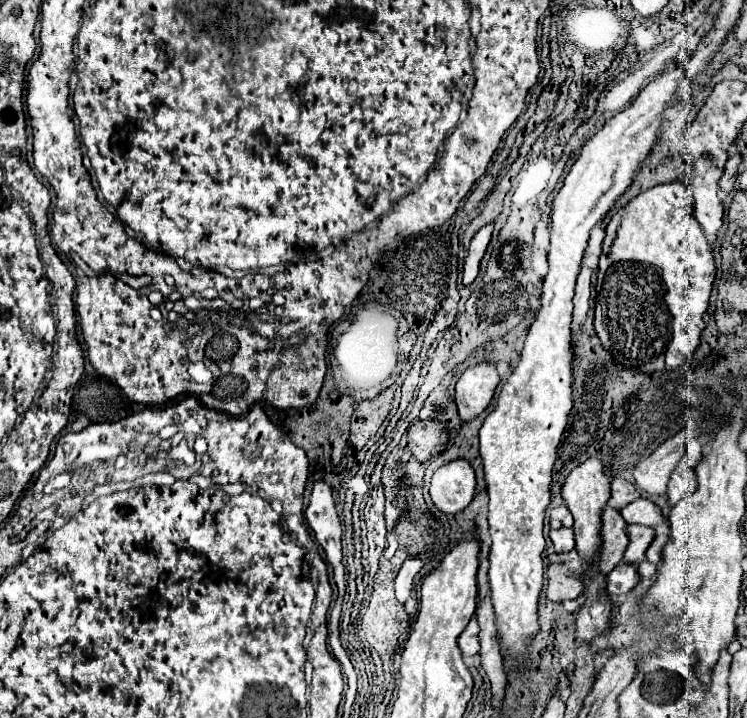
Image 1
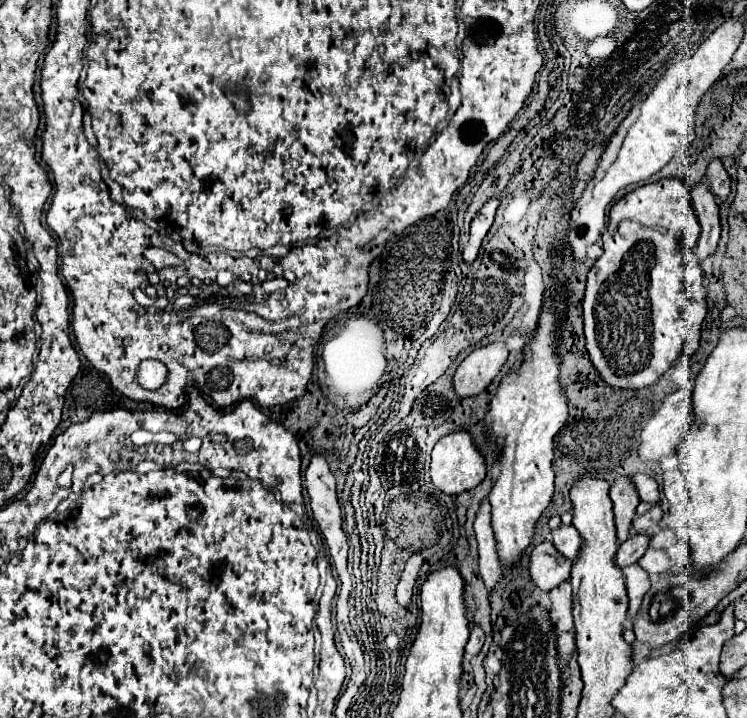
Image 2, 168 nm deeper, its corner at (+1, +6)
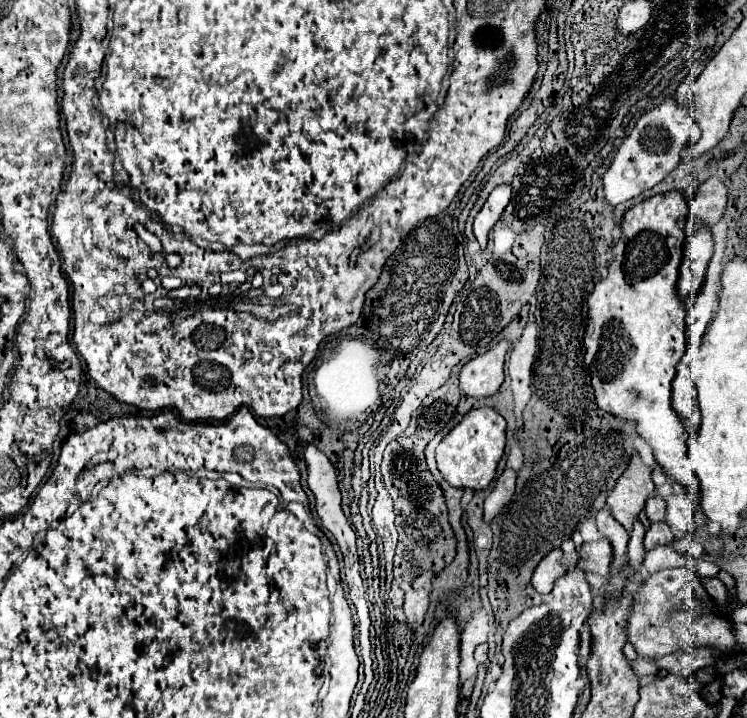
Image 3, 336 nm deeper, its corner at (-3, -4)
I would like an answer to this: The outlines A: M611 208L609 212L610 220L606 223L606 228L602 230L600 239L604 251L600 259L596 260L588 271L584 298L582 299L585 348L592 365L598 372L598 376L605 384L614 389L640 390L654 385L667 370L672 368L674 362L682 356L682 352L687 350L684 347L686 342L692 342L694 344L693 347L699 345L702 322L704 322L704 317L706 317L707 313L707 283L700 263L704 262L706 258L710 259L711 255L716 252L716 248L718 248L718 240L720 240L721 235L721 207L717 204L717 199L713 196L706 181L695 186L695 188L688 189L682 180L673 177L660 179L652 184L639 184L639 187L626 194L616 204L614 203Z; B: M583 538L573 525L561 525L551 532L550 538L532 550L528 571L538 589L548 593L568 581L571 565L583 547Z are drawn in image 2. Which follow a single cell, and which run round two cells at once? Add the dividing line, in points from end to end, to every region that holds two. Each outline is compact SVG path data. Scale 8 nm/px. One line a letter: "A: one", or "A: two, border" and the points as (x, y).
A: two, border (689, 189), (691, 204), (700, 229), (692, 251), (699, 263)
B: two, border (551, 537), (553, 545), (572, 563)

